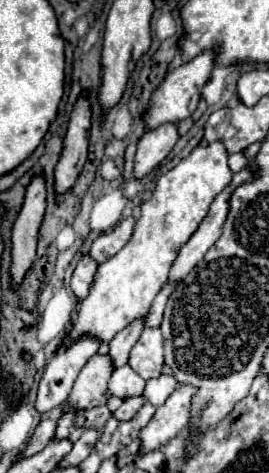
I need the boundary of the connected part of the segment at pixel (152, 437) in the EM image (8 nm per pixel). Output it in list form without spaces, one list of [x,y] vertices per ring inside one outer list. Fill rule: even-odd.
[[[180,385],[166,399],[166,403],[156,409],[154,417],[140,433],[142,453],[160,449],[178,431],[182,431],[182,427],[190,423],[190,407],[192,407],[192,397],[196,395],[196,391],[198,389],[194,385]]]

